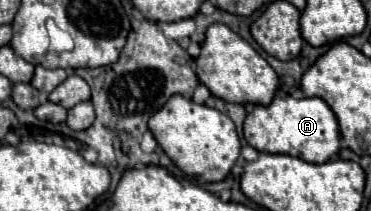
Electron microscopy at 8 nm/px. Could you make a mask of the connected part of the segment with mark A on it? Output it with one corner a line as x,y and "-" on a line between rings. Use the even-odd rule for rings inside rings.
276,96
268,106
254,106
244,120
244,138
258,152
288,154
306,162
322,164
338,154
340,132
334,112
320,98
280,98

